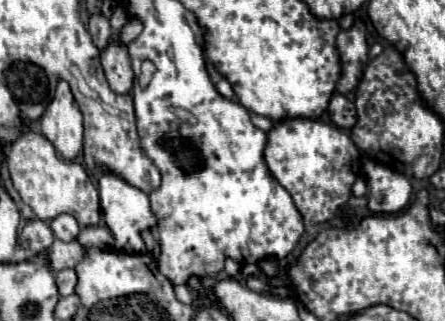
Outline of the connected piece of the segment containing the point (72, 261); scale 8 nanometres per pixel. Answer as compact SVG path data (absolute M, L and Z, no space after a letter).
M57 238L53 244L43 252L47 256L47 262L53 272L59 272L63 268L73 268L79 258L83 256L83 246L79 242L59 242Z

